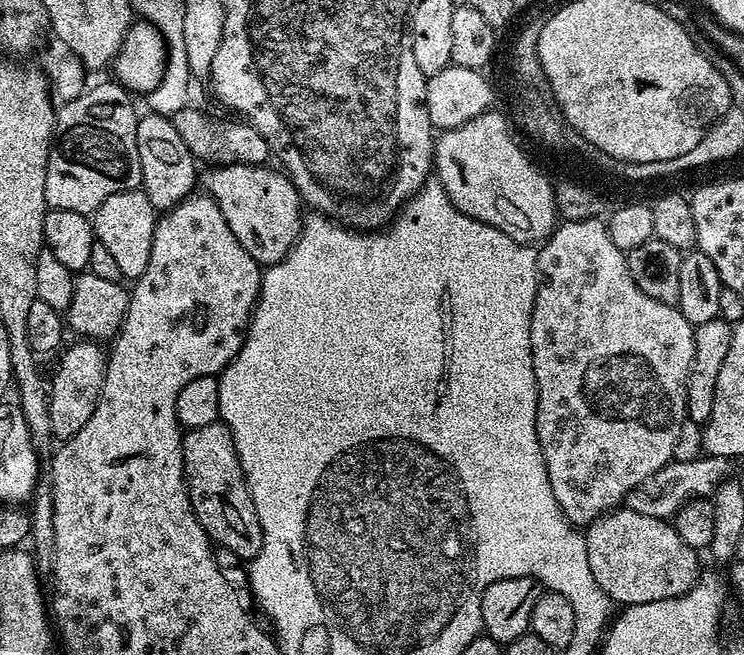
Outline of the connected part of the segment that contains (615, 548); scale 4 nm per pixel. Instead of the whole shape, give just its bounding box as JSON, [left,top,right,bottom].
[584,506,702,606]

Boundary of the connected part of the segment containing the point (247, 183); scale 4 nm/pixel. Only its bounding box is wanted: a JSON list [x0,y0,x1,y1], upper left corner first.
[203,164,302,266]

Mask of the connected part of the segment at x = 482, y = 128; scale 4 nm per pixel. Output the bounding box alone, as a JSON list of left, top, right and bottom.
[434,111,556,246]

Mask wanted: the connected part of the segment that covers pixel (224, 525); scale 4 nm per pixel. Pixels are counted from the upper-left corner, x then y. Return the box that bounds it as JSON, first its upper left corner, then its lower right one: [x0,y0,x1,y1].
[182,422,262,561]

